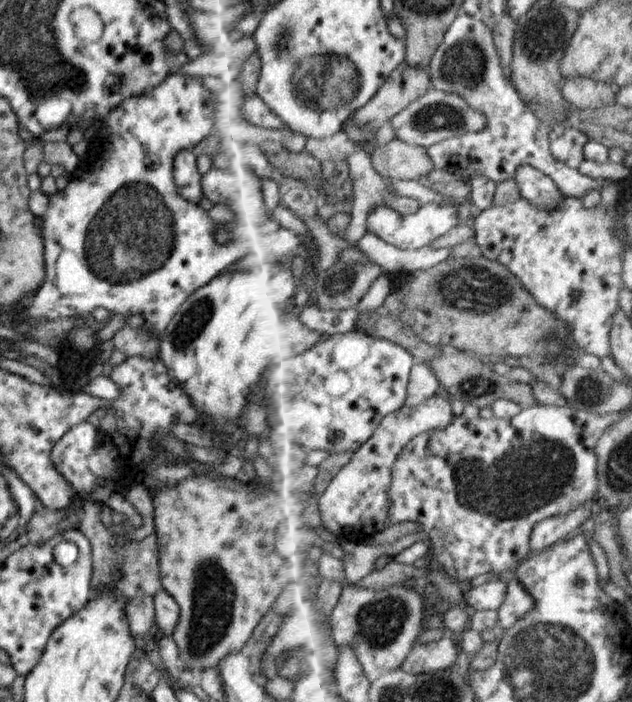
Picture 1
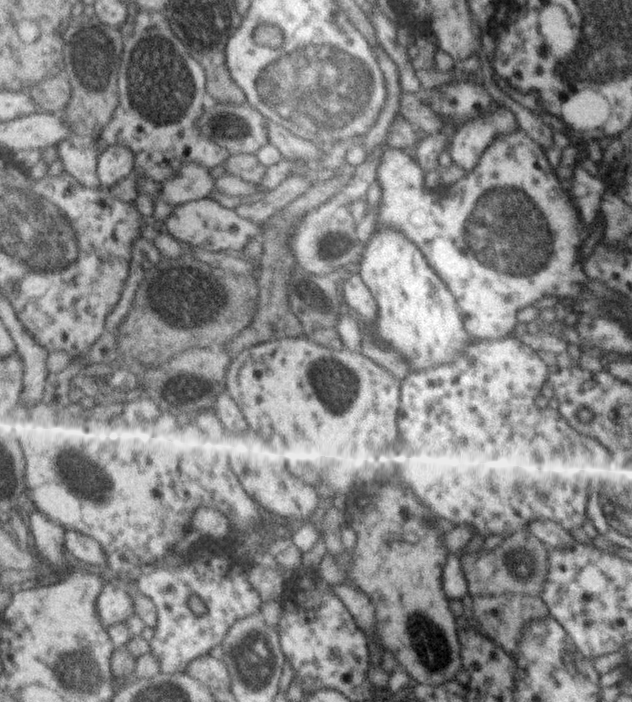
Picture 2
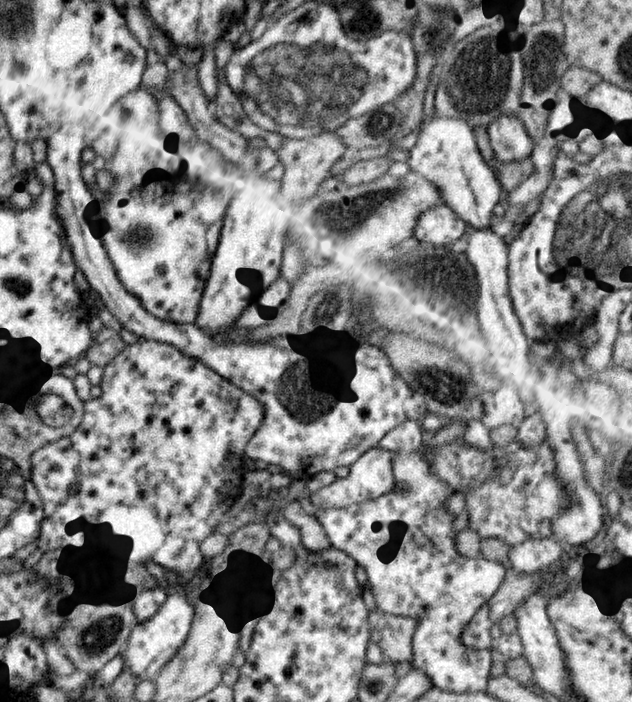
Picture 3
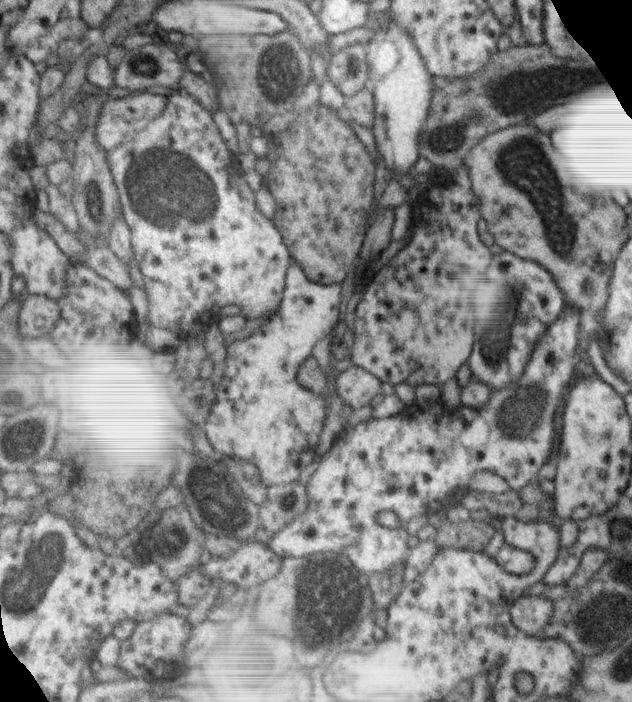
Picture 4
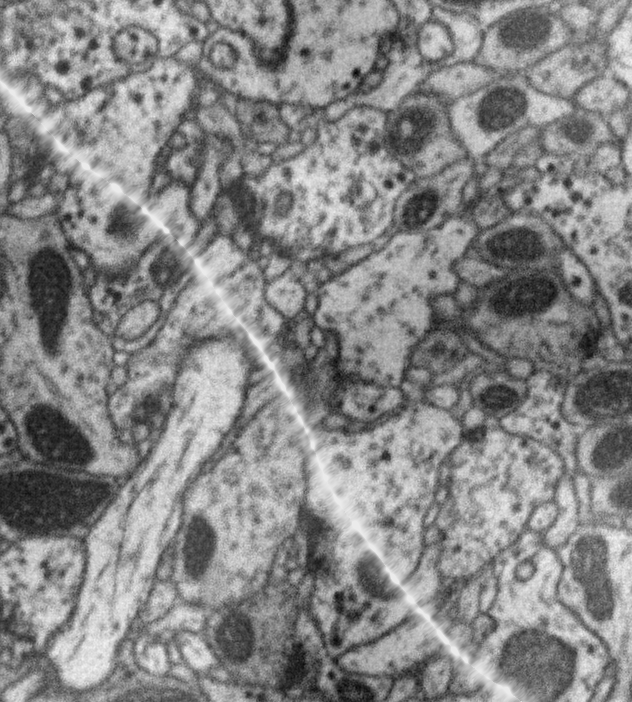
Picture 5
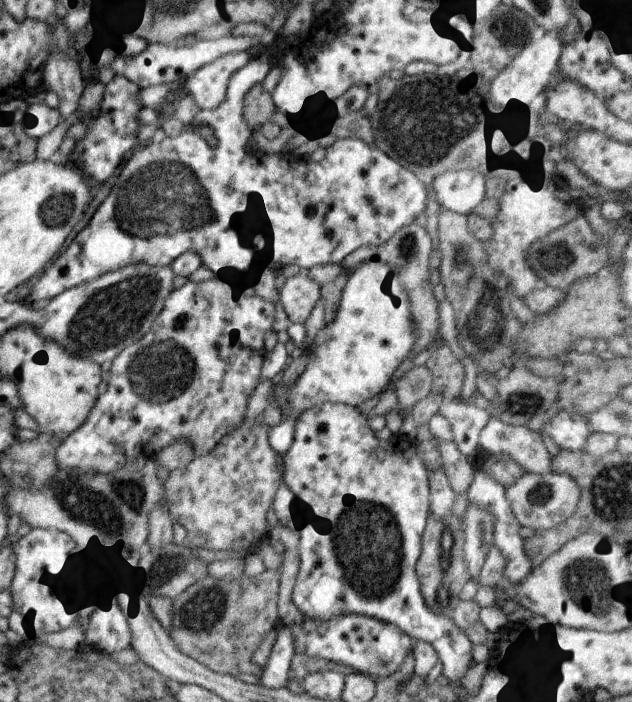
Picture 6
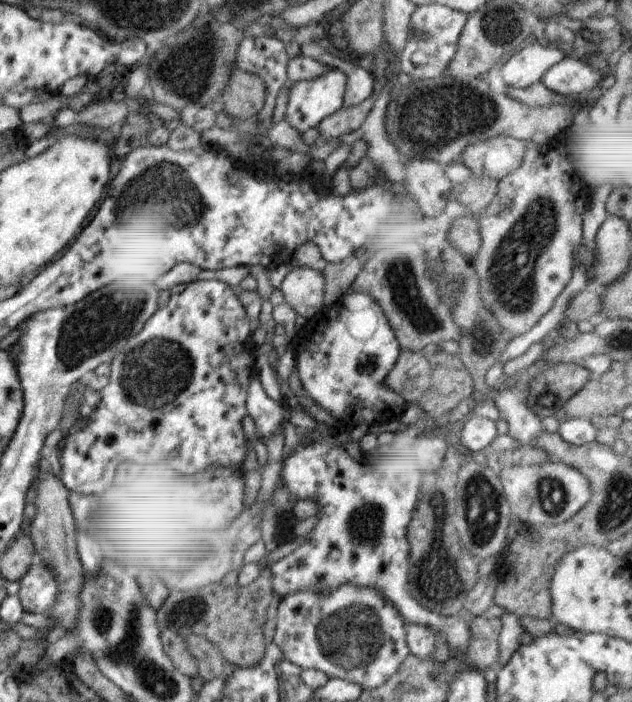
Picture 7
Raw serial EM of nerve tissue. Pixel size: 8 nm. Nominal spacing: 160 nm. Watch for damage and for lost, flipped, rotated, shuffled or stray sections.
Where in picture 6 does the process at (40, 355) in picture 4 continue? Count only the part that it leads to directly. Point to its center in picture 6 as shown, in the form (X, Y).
(528, 447)

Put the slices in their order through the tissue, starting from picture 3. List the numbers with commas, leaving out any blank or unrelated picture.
3, 2, 1, 5, 4, 6, 7

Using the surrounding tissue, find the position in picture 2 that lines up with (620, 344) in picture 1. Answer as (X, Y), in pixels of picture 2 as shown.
(18, 352)

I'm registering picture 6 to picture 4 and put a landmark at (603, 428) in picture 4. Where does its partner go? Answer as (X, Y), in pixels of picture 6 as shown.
(97, 150)

